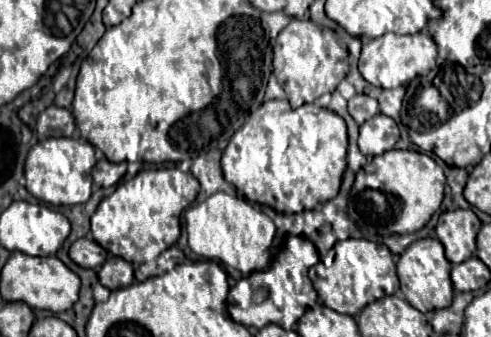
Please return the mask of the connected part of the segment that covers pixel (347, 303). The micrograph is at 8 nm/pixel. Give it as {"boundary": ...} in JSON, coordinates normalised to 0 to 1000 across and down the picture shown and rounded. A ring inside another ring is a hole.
{"boundary":[[[749,709],[684,715],[666,757],[629,801],[629,822],[652,896],[701,935],[729,935],[754,893],[790,881],[811,858],[807,786],[794,739]]]}

